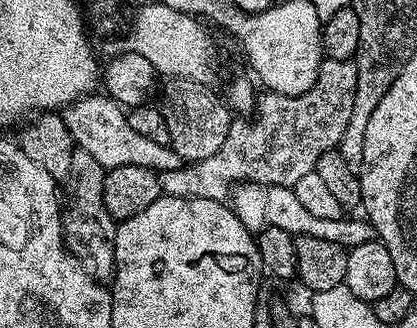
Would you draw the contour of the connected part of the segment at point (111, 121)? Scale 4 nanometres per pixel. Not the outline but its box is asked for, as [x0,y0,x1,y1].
[63,94,183,173]

